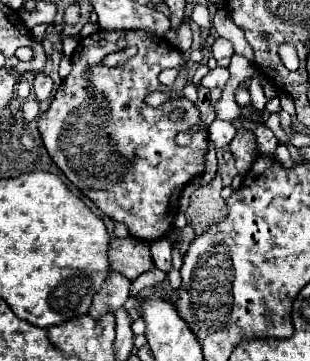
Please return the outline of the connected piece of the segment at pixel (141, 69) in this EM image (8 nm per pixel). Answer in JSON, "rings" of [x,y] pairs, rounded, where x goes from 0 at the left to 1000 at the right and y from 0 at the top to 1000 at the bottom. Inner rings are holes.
{"rings":[[[313,83],[281,105],[261,105],[248,139],[229,155],[235,194],[229,205],[197,227],[190,249],[177,255],[177,271],[152,310],[126,327],[126,371],[145,399],[145,416],[171,438],[171,449],[190,460],[190,471],[287,548],[306,560],[306,571],[352,598],[371,615],[397,615],[416,637],[416,648],[442,665],[500,670],[545,648],[558,632],[565,598],[577,587],[577,543],[584,526],[642,482],[661,476],[661,427],[668,427],[668,377],[648,327],[642,299],[610,283],[603,271],[545,277],[519,294],[494,299],[468,283],[468,271],[487,255],[526,255],[545,260],[552,249],[584,255],[584,244],[603,233],[603,161],[577,139],[565,139],[532,105],[519,100],[481,100],[474,89],[345,89]],[[410,127],[442,127],[442,150],[416,161],[390,183],[339,183],[332,161],[365,144],[410,139]],[[532,188],[571,188],[577,211],[552,238],[526,238],[513,227],[513,199]],[[558,305],[590,305],[597,321],[571,338],[552,332]],[[623,355],[642,355],[623,366],[616,399],[577,404],[565,393],[565,377],[577,366],[610,366]]]}

